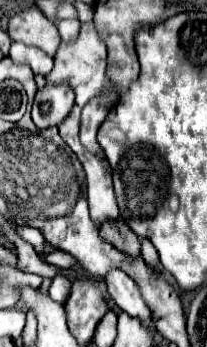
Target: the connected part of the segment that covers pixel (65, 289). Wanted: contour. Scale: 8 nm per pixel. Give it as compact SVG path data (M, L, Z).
M57 274L57 276L53 278L53 282L51 282L49 296L51 296L55 302L63 304L63 302L67 300L67 296L69 296L69 286L71 286L71 282L69 282L65 276Z

